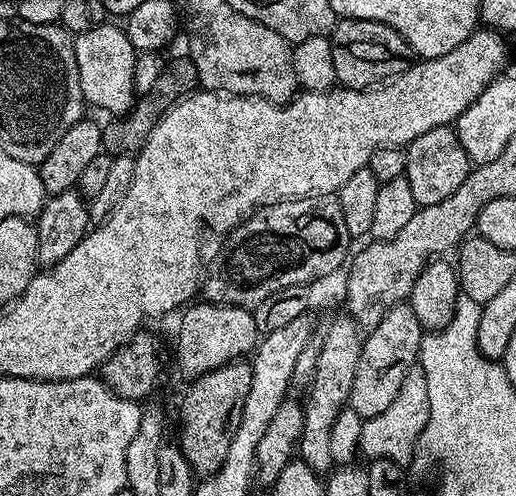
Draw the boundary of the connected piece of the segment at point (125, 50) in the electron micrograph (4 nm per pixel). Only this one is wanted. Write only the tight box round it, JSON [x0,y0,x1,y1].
[73,23,139,115]

